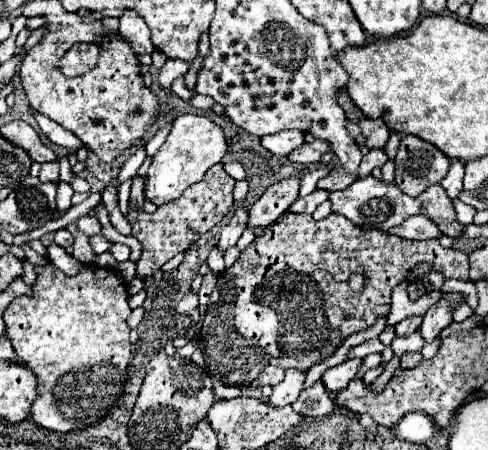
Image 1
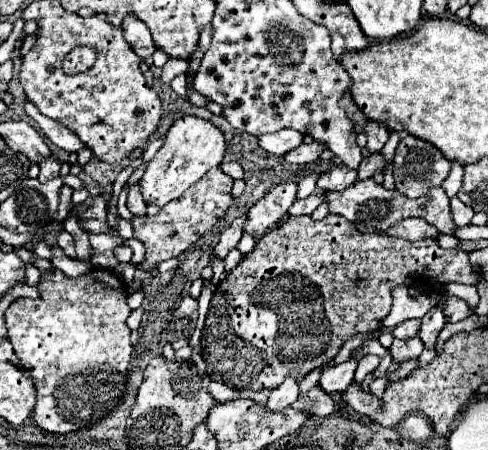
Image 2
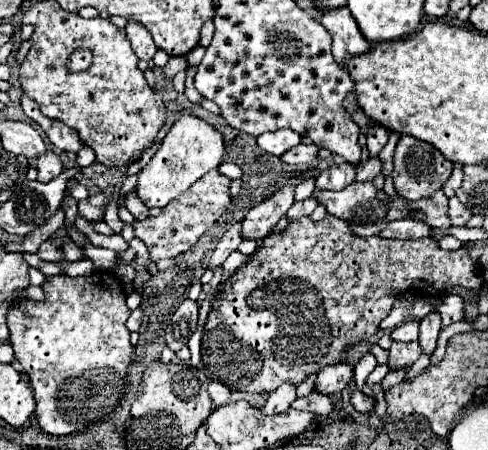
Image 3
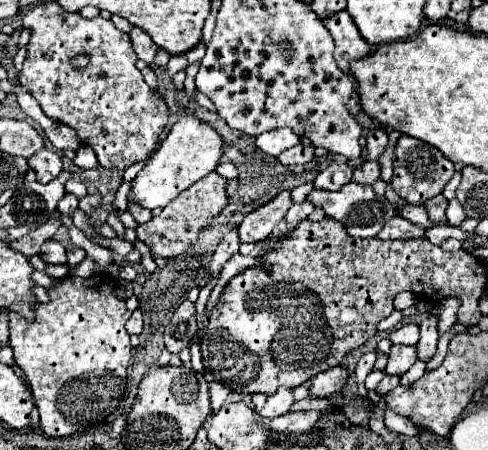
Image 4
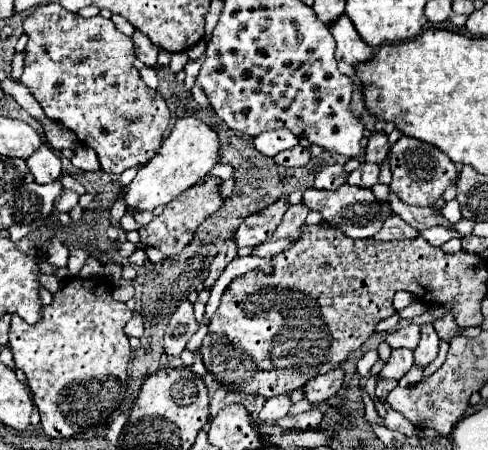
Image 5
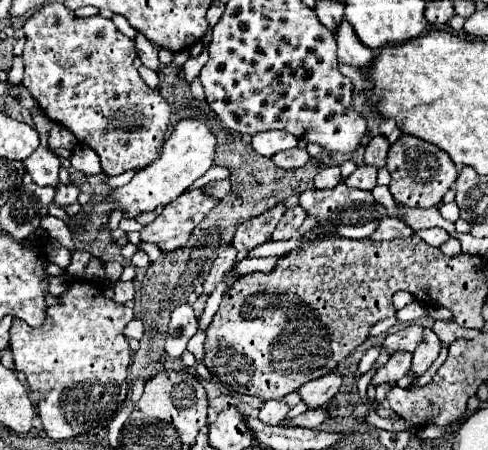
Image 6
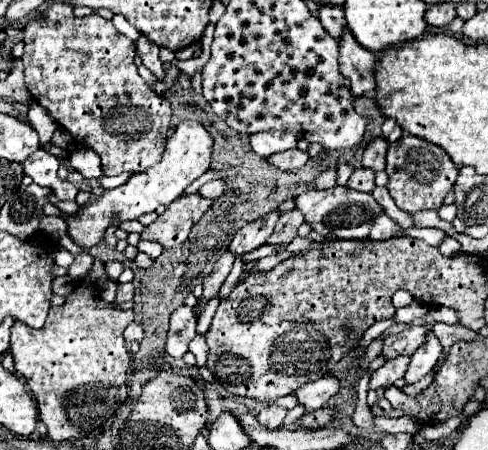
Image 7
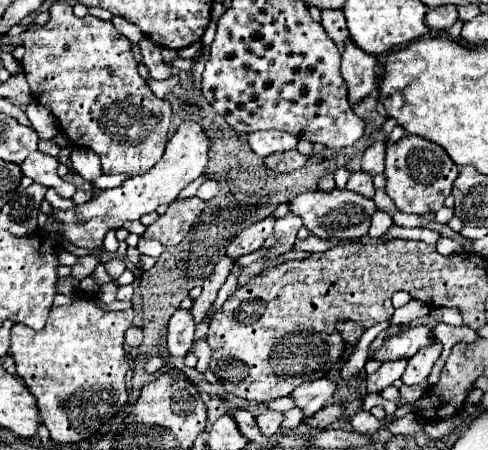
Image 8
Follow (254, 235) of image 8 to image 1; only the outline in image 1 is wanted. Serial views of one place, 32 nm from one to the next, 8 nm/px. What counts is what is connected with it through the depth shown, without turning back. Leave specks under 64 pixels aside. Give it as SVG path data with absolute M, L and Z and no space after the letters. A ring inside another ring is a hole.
M288 178L272 184L272 188L268 188L268 192L264 192L264 196L256 200L256 204L248 210L248 228L264 230L274 224L298 198L298 188L298 178Z

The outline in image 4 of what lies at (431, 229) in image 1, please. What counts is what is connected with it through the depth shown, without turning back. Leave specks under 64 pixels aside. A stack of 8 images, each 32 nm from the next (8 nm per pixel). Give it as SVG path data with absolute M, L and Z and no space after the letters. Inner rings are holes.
M396 216L396 218L390 218L384 228L378 232L376 238L380 240L396 240L396 238L420 238L424 236L424 230L418 228L416 224Z

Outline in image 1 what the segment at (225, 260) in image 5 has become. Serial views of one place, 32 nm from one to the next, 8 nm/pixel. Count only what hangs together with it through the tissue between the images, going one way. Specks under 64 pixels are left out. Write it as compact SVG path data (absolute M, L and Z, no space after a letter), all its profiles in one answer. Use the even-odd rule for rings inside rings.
M238 208L236 210L236 214L232 216L232 220L222 228L222 232L220 232L220 240L218 240L218 244L216 244L216 248L224 254L230 246L236 246L236 242L238 242L238 238L242 236L242 232L244 232L244 228L246 228L246 220L248 220L248 214L246 214L246 208Z

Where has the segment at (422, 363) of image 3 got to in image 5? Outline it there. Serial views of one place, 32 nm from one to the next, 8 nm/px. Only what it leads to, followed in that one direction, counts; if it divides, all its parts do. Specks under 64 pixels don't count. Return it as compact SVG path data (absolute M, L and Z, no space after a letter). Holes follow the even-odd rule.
M413 365L409 372L398 381L398 385L401 387L412 386L421 380L422 375L423 370L419 366Z

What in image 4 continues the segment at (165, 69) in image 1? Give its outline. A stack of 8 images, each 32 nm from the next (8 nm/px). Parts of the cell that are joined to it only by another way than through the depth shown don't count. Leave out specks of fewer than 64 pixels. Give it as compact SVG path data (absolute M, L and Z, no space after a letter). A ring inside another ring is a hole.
M176 54L176 56L172 56L172 58L170 58L170 62L168 62L166 70L168 70L168 74L170 74L170 76L174 76L176 72L184 70L186 66L188 66L188 60L186 60L186 54Z

